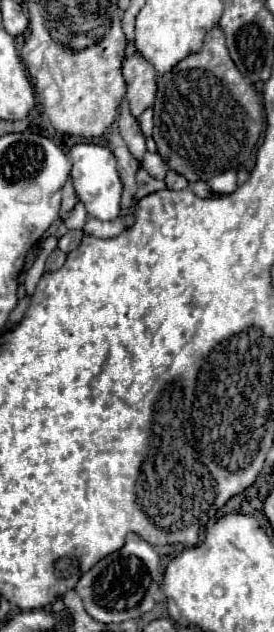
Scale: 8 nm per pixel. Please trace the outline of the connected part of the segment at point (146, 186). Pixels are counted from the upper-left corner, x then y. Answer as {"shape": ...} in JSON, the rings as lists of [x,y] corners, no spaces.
{"shape":[[[144,168],[138,170],[138,174],[136,174],[136,182],[138,182],[136,200],[144,198],[144,196],[148,196],[148,194],[152,194],[152,192],[158,192],[158,190],[164,190],[164,188],[166,188],[166,184],[164,184],[162,180],[152,178]]]}

